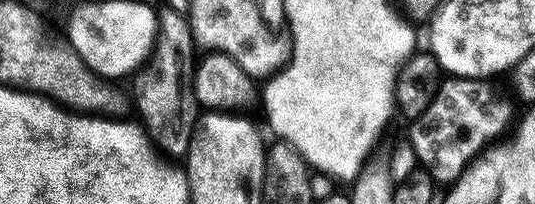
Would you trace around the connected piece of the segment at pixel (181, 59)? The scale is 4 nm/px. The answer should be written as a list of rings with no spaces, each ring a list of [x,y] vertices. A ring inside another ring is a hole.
[[[174,16],[167,30],[166,28],[159,29],[154,40],[154,49],[151,50],[149,58],[132,78],[132,81],[134,81],[132,106],[138,109],[139,116],[137,115],[137,117],[149,135],[150,141],[166,156],[174,156],[170,154],[185,155],[186,149],[190,147],[194,128],[197,126],[200,117],[200,107],[194,95],[194,67],[196,65],[194,50],[196,51],[196,46],[188,33],[187,23],[183,19],[181,22],[178,18],[181,17]]]

